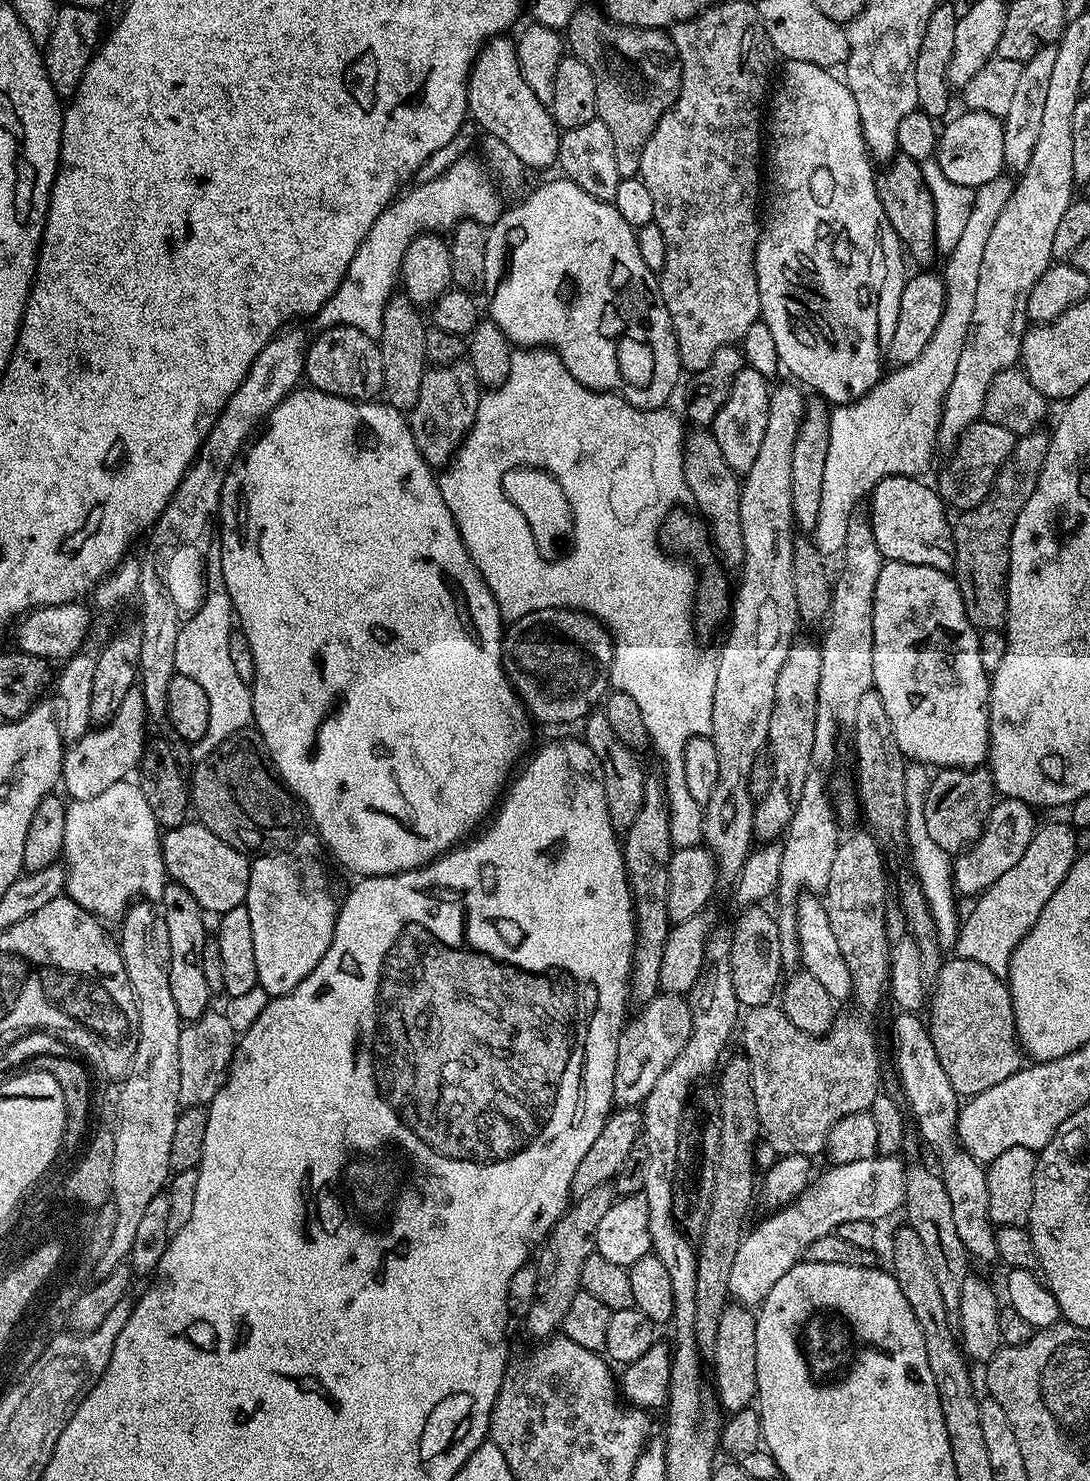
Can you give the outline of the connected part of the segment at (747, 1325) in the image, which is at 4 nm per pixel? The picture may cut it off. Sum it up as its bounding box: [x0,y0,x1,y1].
[710,1303,758,1413]

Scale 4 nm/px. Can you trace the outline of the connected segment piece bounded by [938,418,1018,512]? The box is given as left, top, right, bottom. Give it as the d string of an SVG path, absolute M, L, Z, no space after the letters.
M979 419L970 425L962 434L956 447L951 449L948 461L940 472L938 491L940 499L949 509L956 508L960 512L969 512L974 506L990 494L1000 468L1006 462L1008 455L1014 450L1017 437L1002 426L994 426L989 420Z

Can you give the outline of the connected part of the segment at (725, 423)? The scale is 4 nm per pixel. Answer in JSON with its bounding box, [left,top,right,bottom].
[710,367,769,474]

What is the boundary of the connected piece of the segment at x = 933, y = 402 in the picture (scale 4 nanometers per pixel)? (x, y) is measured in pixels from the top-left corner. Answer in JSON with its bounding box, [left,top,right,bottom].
[814,158,1014,558]

